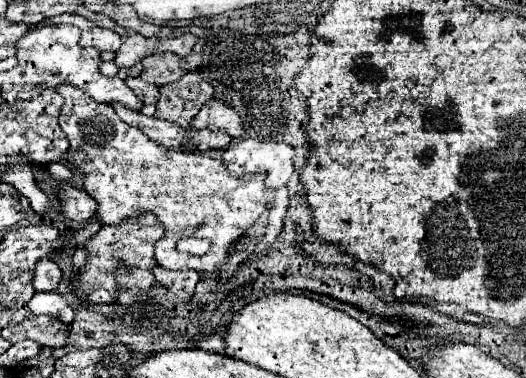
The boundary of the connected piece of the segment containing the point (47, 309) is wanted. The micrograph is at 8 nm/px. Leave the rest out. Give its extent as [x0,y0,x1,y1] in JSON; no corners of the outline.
[28,291,74,323]

